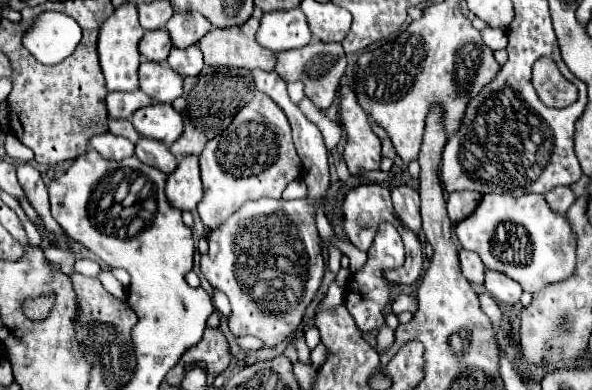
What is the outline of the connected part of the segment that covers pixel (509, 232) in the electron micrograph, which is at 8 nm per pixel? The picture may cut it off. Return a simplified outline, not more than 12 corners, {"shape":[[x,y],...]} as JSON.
{"shape":[[484,195],[458,245],[528,293],[576,271],[544,195]]}

